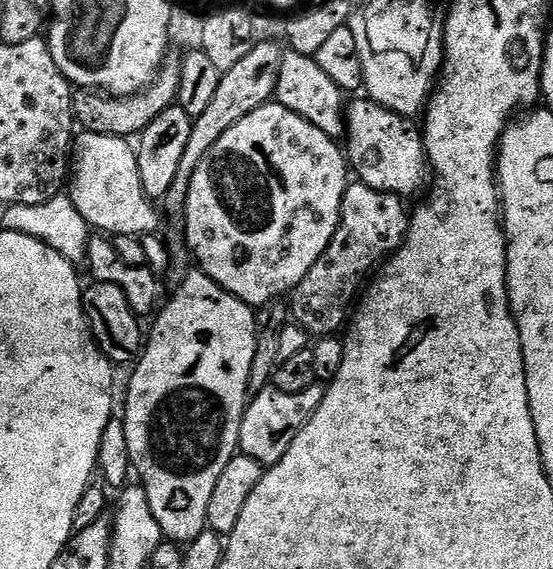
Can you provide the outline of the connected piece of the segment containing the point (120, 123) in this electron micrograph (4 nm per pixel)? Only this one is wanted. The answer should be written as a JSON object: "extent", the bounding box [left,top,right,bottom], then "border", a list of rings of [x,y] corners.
{"extent":[74,59,182,138],"border":[[[168,59],[159,70],[159,75],[147,85],[142,92],[134,96],[120,98],[109,96],[98,90],[79,90],[74,93],[75,122],[82,131],[93,134],[109,134],[124,138],[135,138],[143,133],[166,108],[172,107],[178,101],[181,86],[182,63],[178,59]]]}

